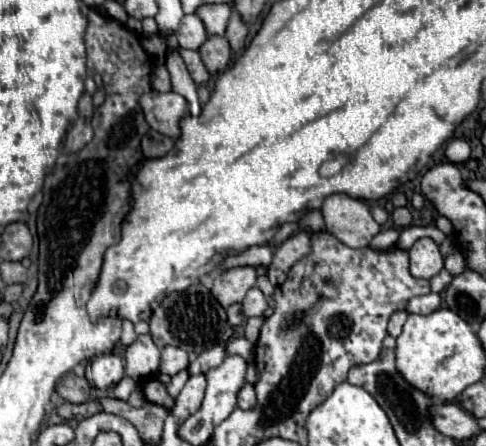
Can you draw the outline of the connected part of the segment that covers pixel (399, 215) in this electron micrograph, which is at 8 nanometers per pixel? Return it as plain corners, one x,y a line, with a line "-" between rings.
395,208
393,210
393,224
397,228
405,228
411,224
411,212
407,208

